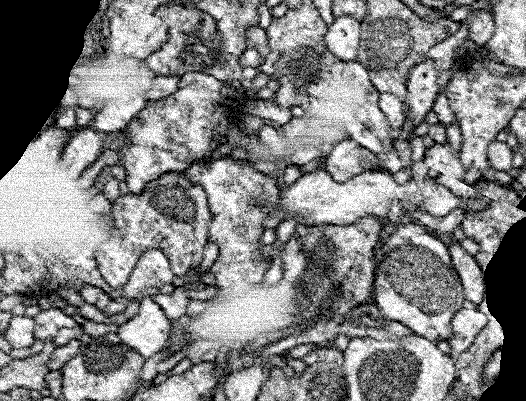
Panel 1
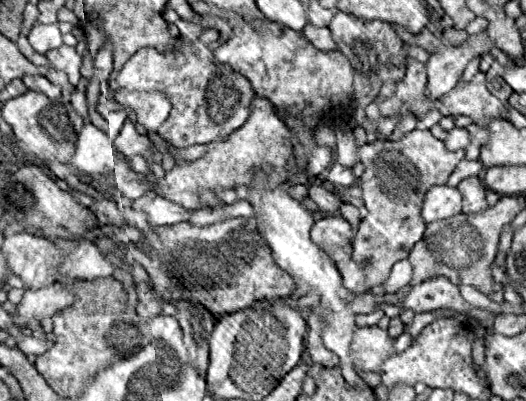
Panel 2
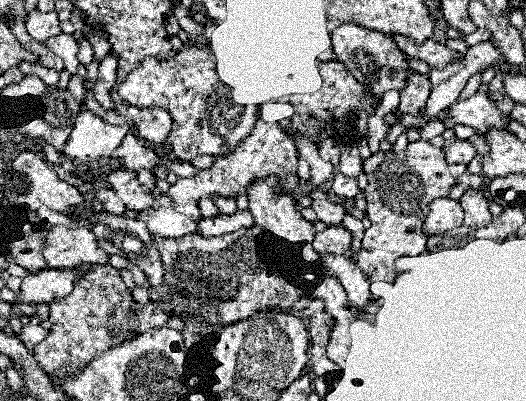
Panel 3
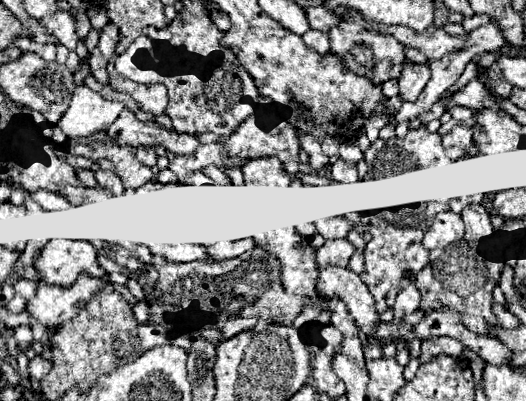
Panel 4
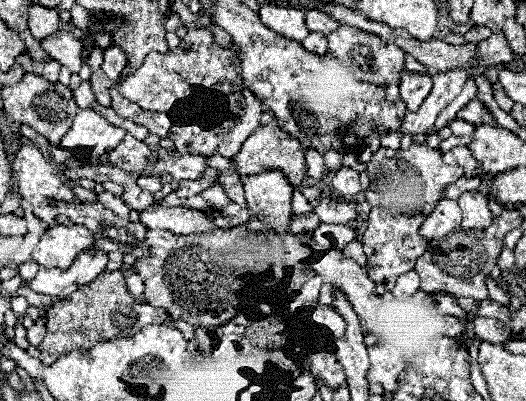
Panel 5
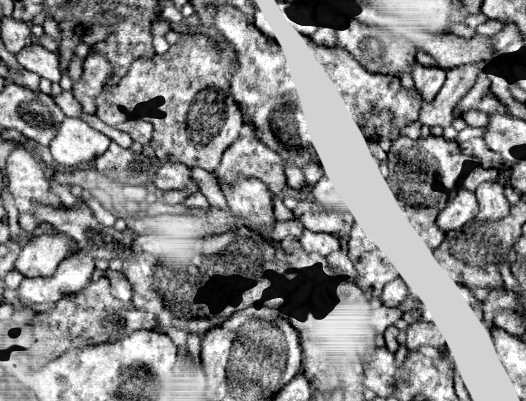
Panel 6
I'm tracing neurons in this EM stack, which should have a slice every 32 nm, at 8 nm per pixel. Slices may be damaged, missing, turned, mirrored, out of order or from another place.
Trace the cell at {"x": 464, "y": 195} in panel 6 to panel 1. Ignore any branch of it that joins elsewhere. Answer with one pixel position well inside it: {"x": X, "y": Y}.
{"x": 343, "y": 37}

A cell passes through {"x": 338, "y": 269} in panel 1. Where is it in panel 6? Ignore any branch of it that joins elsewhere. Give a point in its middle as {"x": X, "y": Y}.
{"x": 191, "y": 283}

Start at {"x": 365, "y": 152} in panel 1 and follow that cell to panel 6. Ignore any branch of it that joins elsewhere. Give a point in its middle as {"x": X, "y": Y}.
{"x": 323, "y": 243}

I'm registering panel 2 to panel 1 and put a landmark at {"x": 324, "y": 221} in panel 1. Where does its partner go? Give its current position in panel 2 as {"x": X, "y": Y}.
{"x": 268, "y": 242}

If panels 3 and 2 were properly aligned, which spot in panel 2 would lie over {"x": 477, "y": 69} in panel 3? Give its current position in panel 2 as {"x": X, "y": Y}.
{"x": 474, "y": 57}

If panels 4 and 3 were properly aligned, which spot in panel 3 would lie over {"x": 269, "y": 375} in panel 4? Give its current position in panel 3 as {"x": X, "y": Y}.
{"x": 268, "y": 363}

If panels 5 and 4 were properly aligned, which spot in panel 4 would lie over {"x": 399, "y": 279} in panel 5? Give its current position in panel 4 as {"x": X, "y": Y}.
{"x": 401, "y": 294}

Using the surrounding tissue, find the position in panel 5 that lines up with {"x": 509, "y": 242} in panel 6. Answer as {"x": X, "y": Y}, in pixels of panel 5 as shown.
{"x": 493, "y": 251}

